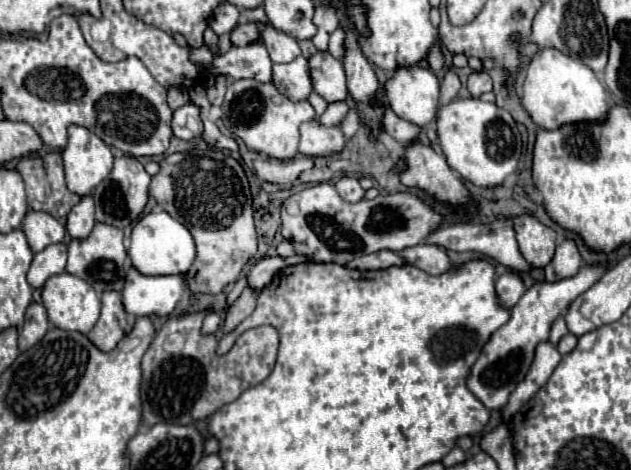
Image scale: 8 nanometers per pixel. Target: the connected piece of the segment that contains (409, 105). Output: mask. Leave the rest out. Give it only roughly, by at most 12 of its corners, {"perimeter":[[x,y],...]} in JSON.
{"perimeter":[[398,68],[386,100],[402,120],[436,120],[440,80],[428,68]]}

